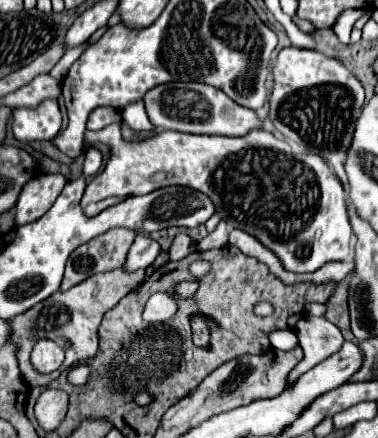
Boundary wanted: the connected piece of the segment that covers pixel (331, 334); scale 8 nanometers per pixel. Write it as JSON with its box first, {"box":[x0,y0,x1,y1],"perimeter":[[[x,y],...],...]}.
{"box":[288,317,344,383],"perimeter":[[[324,317],[300,319],[296,325],[296,337],[304,351],[304,359],[294,367],[294,371],[288,377],[288,383],[294,383],[304,371],[312,369],[320,361],[336,353],[344,343],[340,329]]]}

